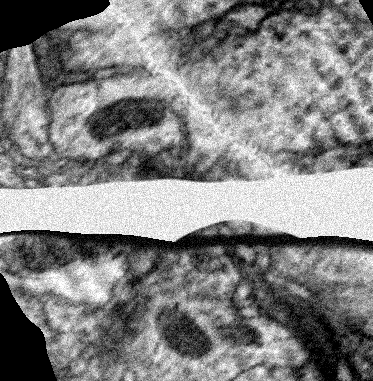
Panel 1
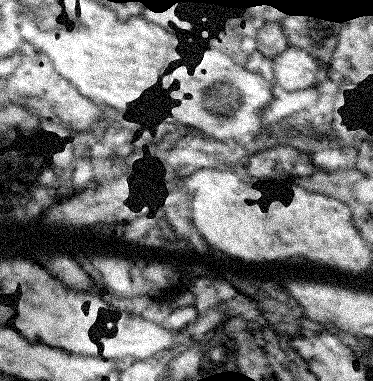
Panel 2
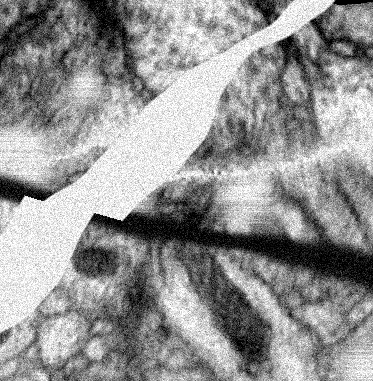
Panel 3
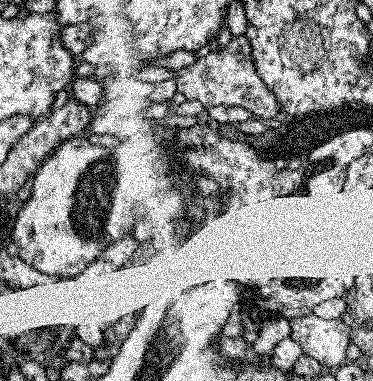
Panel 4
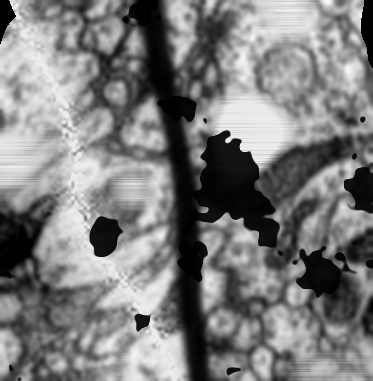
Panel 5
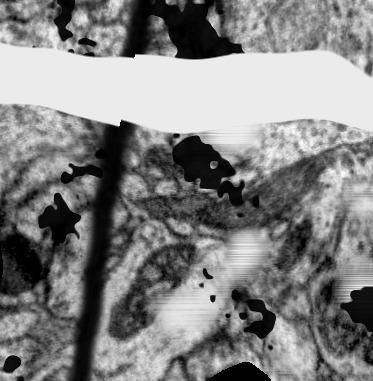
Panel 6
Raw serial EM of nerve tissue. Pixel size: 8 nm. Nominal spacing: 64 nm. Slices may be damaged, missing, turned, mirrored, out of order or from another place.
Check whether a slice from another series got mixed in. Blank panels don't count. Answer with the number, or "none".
2

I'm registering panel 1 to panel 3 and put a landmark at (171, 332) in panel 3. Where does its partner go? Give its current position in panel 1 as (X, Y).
(81, 310)

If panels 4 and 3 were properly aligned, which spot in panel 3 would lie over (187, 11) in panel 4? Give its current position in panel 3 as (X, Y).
(172, 57)

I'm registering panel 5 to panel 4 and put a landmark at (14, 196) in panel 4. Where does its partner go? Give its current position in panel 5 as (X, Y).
(29, 218)

